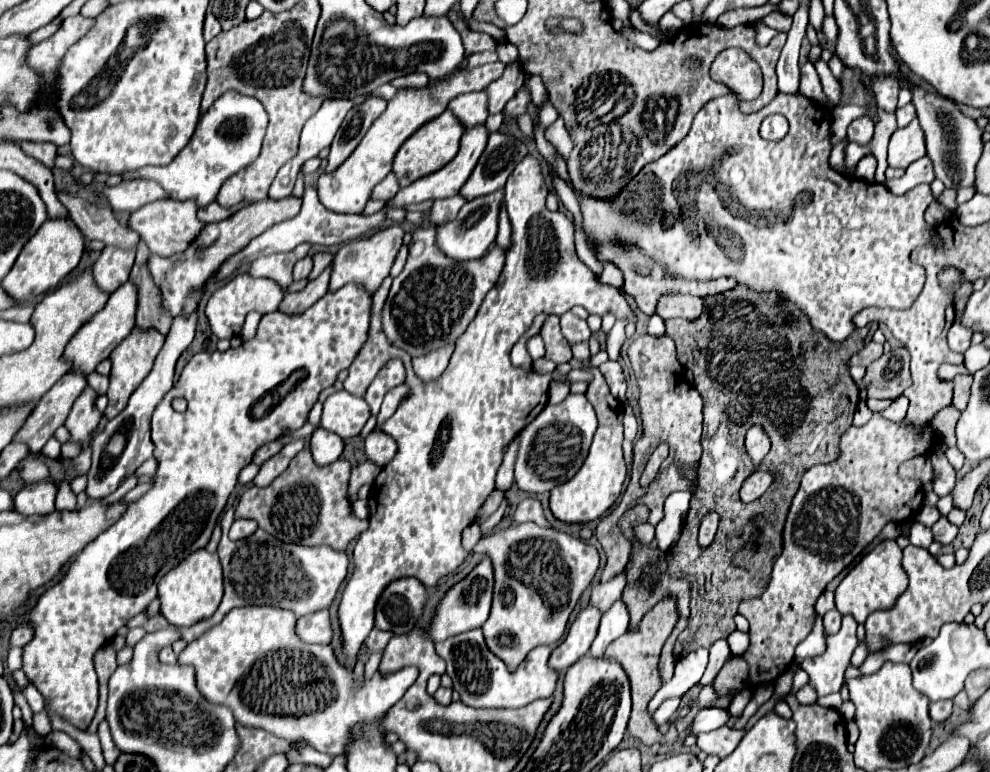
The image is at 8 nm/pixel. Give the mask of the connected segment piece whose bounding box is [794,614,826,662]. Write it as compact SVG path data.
M816 614L816 620L814 620L814 628L812 632L808 634L808 638L804 642L798 644L796 648L796 662L802 662L804 658L808 656L816 656L820 652L824 652L826 648L826 634L824 634L824 628L822 628L822 616Z

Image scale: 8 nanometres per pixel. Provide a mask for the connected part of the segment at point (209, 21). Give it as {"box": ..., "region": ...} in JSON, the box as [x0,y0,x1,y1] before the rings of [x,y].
{"box":[204,12,220,42],"region":[[[208,12],[206,20],[204,20],[204,40],[210,42],[218,32],[220,32],[220,22],[214,18],[212,12]]]}

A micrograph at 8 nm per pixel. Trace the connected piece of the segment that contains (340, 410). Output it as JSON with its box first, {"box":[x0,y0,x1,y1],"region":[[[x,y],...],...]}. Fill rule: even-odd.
{"box":[322,390,370,440],"region":[[[340,390],[328,396],[324,402],[322,428],[346,440],[358,436],[368,418],[370,418],[368,404],[364,404],[362,398],[356,398],[350,392]]]}

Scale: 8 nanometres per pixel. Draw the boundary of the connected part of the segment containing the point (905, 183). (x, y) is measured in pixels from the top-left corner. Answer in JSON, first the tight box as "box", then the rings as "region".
{"box":[886,156,936,196],"region":[[[924,156],[924,158],[916,160],[916,162],[912,162],[912,164],[906,168],[904,176],[894,178],[894,180],[888,180],[886,186],[890,188],[892,194],[902,196],[904,192],[912,190],[912,188],[918,186],[918,184],[932,184],[934,178],[936,178],[936,176],[934,176],[934,164],[932,164],[932,160],[928,160],[928,156]]]}

